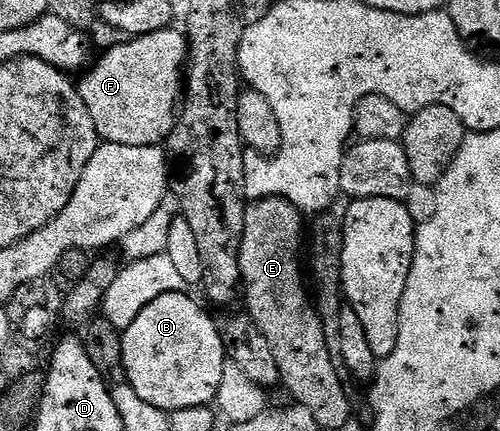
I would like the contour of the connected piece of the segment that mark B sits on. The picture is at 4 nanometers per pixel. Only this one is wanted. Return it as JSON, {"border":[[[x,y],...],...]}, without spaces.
{"border":[[[175,291],[150,301],[150,305],[134,317],[134,325],[127,327],[122,334],[122,361],[127,386],[132,387],[134,393],[146,401],[146,405],[154,405],[160,411],[171,413],[178,409],[207,407],[215,400],[218,385],[222,385],[222,369],[226,362],[224,342],[217,320],[212,320],[188,293]]]}

